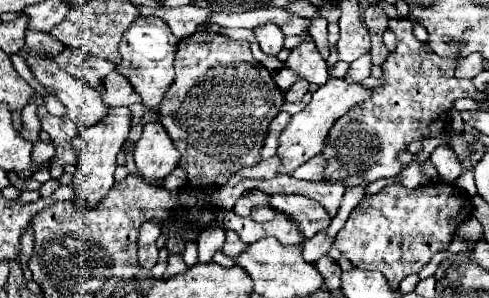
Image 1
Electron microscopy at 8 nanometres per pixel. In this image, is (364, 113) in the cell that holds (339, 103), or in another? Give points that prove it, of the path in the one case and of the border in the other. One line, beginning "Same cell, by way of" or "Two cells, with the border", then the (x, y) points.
Two cells, with the border (346, 118), (348, 113), (354, 107), (356, 107), (357, 104), (360, 104), (363, 100), (368, 100), (370, 98), (370, 87)

